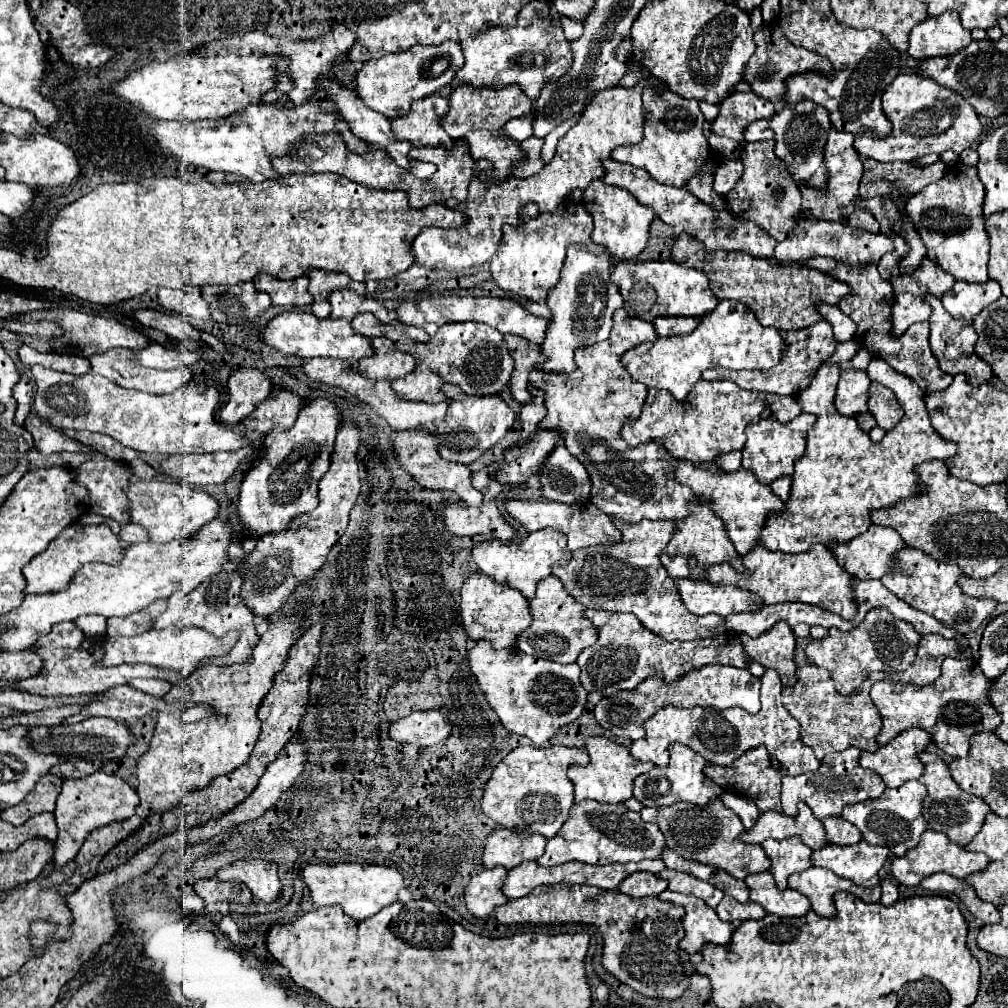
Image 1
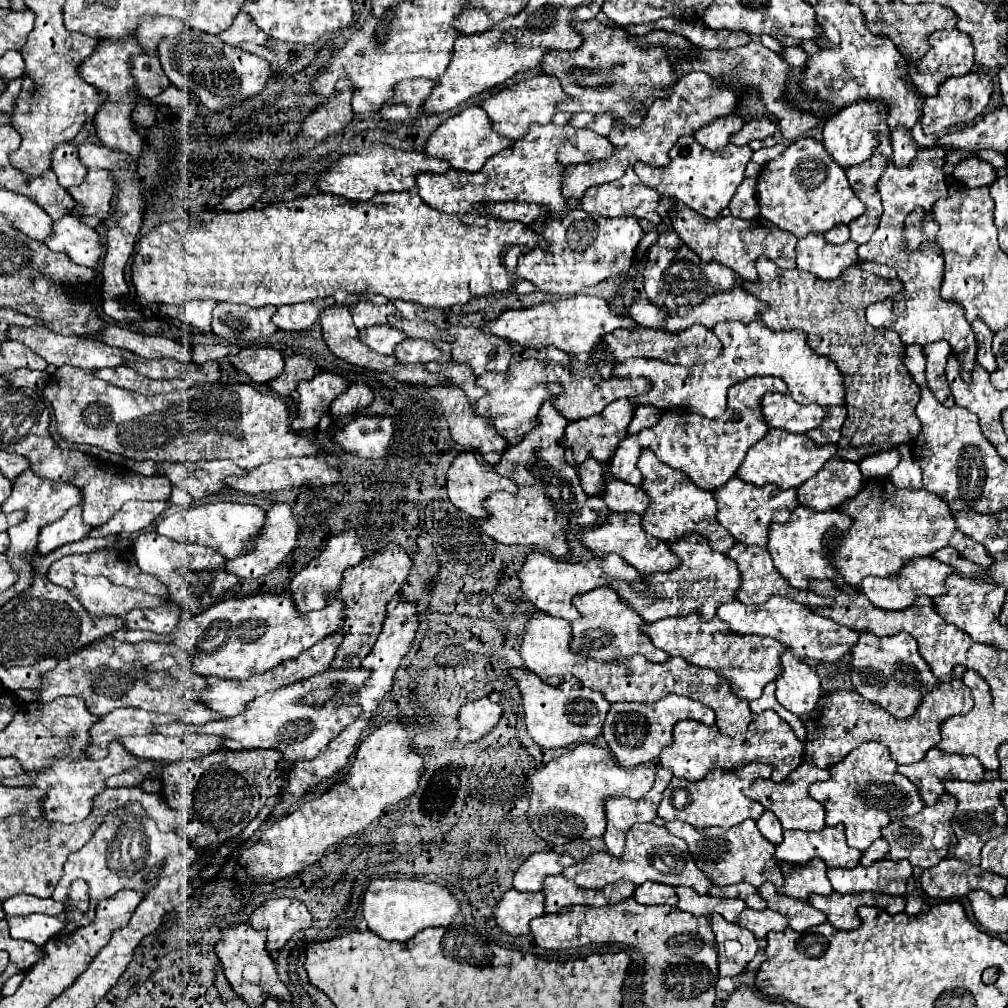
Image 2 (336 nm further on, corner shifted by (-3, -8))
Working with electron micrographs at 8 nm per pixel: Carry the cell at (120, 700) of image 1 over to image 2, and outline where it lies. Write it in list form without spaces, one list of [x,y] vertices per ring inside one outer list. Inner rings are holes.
[[[359,667],[359,669],[327,669],[303,683],[295,683],[291,687],[285,687],[283,691],[267,693],[257,697],[253,703],[247,705],[247,709],[235,717],[229,719],[219,719],[201,725],[197,731],[207,733],[207,735],[223,735],[225,745],[229,749],[277,749],[285,755],[289,761],[297,759],[309,759],[319,755],[327,743],[339,735],[343,727],[353,723],[355,715],[359,715],[359,707],[337,707],[335,699],[329,699],[323,705],[305,705],[303,697],[319,687],[329,687],[331,683],[341,683],[339,693],[347,693],[355,687],[363,687],[367,681],[369,671]]]

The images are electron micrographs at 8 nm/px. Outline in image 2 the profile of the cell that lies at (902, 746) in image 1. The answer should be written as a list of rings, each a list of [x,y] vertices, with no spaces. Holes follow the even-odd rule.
[[[929,749],[927,755],[911,765],[899,765],[899,773],[903,773],[913,785],[917,785],[917,791],[925,805],[935,805],[937,797],[945,793],[943,781],[945,779],[965,779],[965,781],[981,781],[983,779],[983,765],[973,755],[957,755],[957,753],[945,753],[941,749]]]

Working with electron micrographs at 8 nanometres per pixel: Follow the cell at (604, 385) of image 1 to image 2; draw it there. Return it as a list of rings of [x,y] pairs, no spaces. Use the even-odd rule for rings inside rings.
[[[649,449],[641,451],[637,467],[643,475],[641,489],[651,499],[651,505],[645,509],[645,513],[641,517],[641,529],[645,533],[649,533],[651,537],[657,537],[661,541],[671,541],[685,533],[699,533],[719,553],[727,553],[735,545],[735,539],[731,537],[731,533],[727,529],[723,529],[717,521],[717,503],[715,503],[715,497],[711,491],[699,489],[695,483],[691,483],[691,479],[683,471],[673,469],[667,463],[661,463],[655,457],[655,453]]]

